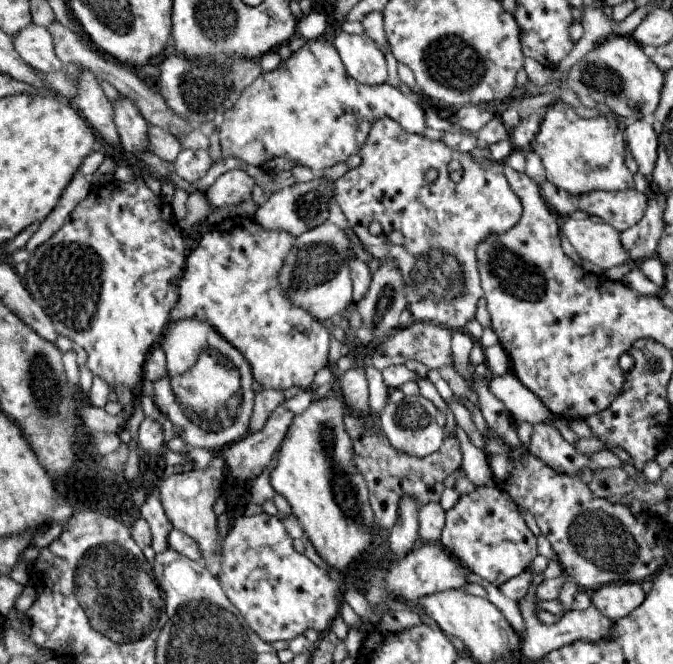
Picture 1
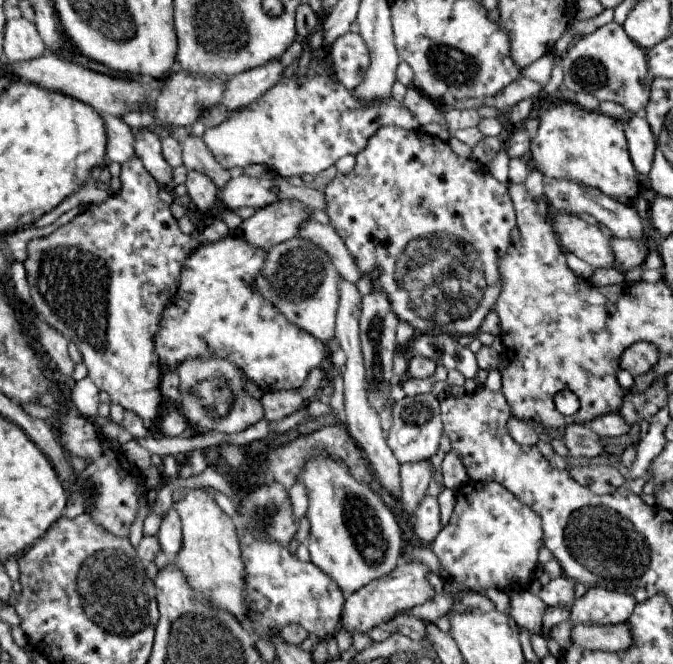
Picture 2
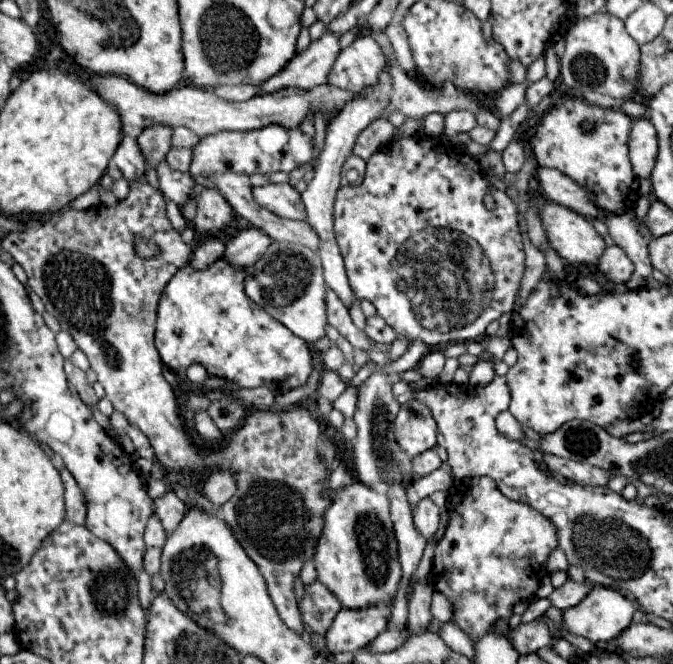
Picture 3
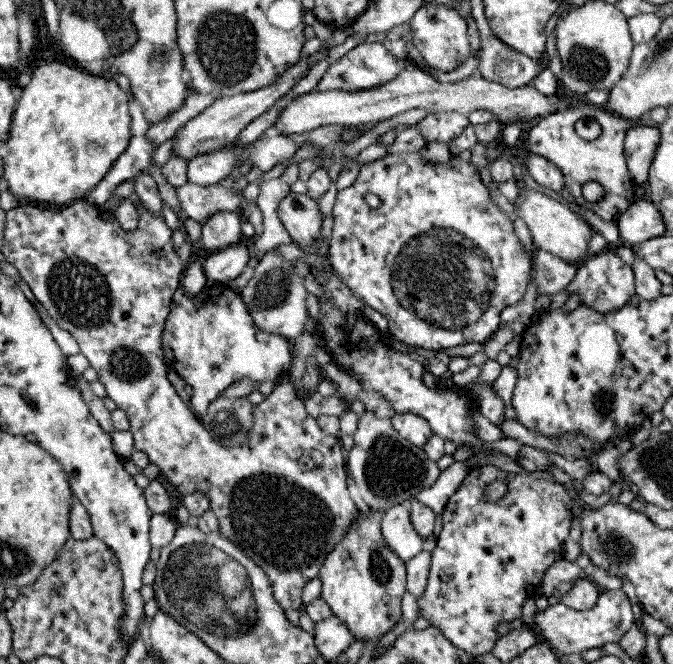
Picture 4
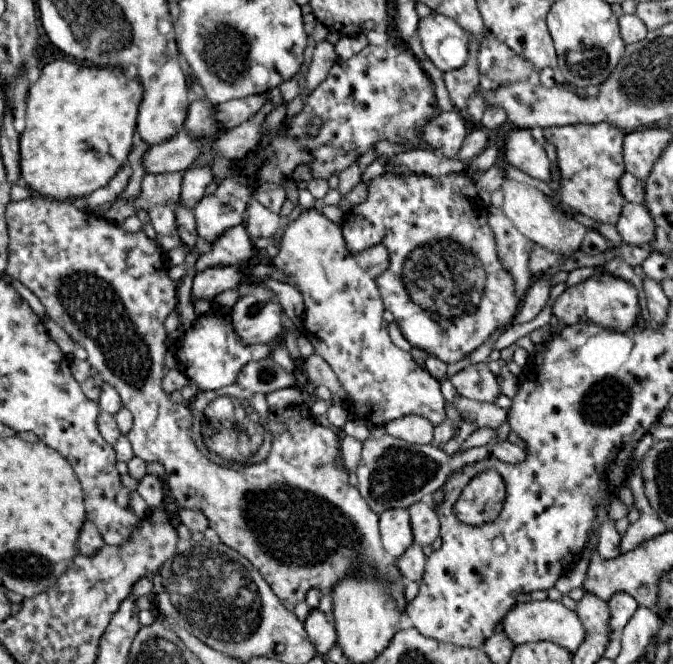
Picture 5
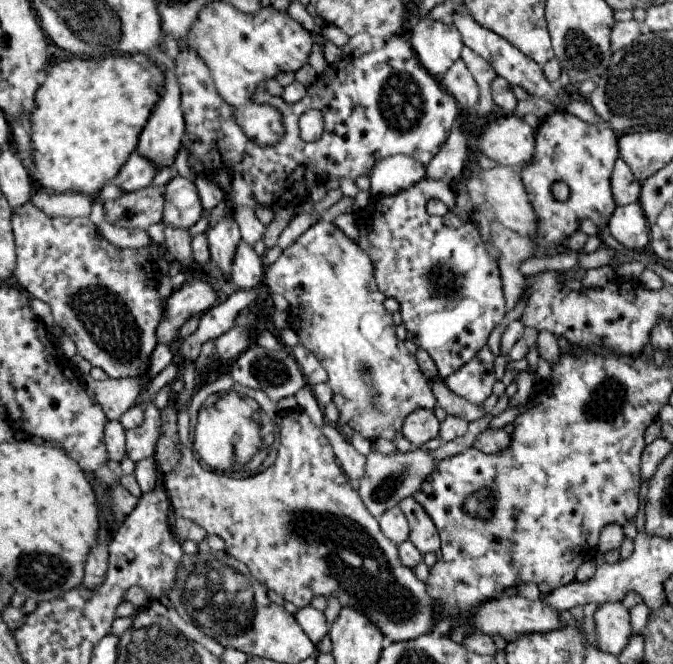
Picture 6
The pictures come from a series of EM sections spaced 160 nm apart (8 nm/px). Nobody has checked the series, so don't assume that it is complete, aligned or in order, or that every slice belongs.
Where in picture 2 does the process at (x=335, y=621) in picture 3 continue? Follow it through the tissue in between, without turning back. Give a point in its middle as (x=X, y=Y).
(x=411, y=584)

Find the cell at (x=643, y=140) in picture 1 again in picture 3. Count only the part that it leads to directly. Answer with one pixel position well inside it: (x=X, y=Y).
(x=642, y=150)

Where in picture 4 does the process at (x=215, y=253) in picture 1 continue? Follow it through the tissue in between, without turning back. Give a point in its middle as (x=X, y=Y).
(x=209, y=340)

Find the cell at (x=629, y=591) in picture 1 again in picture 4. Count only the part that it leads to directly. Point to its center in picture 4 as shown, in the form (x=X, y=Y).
(x=570, y=632)

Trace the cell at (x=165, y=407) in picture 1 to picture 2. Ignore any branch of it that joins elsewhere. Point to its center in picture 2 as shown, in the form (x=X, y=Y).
(x=214, y=399)

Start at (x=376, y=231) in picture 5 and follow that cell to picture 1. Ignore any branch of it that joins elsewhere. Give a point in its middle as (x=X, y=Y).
(x=442, y=222)

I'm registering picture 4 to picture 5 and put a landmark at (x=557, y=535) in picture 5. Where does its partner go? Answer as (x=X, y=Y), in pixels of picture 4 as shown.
(x=557, y=535)

